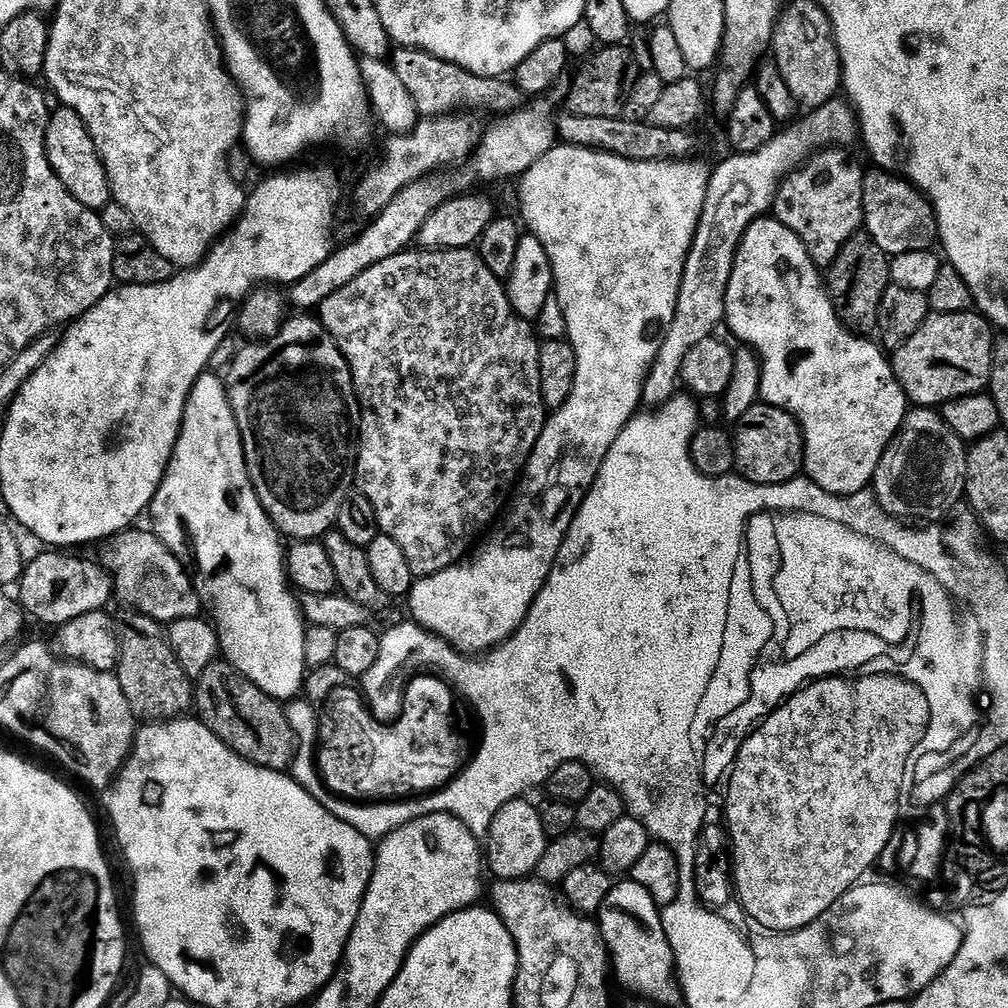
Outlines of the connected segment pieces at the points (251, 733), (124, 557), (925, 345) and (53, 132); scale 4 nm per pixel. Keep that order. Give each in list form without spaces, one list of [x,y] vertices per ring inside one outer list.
[[[215,662],[206,666],[200,679],[194,684],[194,708],[199,719],[212,731],[215,736],[230,750],[234,750],[242,758],[246,758],[251,764],[257,764],[263,768],[269,768],[275,772],[287,773],[291,769],[292,762],[296,758],[296,735],[288,721],[288,713],[285,705],[267,696],[254,682],[250,682],[238,669],[227,662]]]
[[[125,530],[103,545],[103,567],[110,573],[115,599],[129,609],[146,614],[161,622],[200,616],[202,605],[192,577],[180,559],[168,549],[155,532]]]
[[[976,310],[929,315],[918,334],[914,334],[890,356],[896,381],[909,401],[921,408],[936,408],[954,398],[983,393],[992,378],[992,332],[993,325]]]
[[[63,106],[57,107],[57,109],[57,112],[55,109],[49,115],[46,130],[46,154],[50,166],[54,170],[54,174],[58,174],[62,186],[66,186],[66,190],[74,198],[78,198],[78,202],[82,202],[82,206],[93,210],[105,208],[108,204],[113,203],[112,187],[108,181],[102,158],[94,146],[94,138],[90,134],[88,126],[82,122],[82,118],[78,118],[78,114],[74,110]]]

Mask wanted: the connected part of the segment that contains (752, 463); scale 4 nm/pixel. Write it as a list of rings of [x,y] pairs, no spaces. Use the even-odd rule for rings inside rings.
[[[756,402],[740,416],[732,436],[735,471],[755,484],[785,484],[804,472],[804,431],[786,410]]]

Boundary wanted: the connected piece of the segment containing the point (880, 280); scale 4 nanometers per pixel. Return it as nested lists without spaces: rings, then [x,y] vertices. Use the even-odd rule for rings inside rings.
[[[857,234],[845,242],[838,258],[826,270],[826,291],[836,316],[849,332],[872,334],[877,331],[880,296],[888,289],[891,278],[890,257],[870,237]]]

